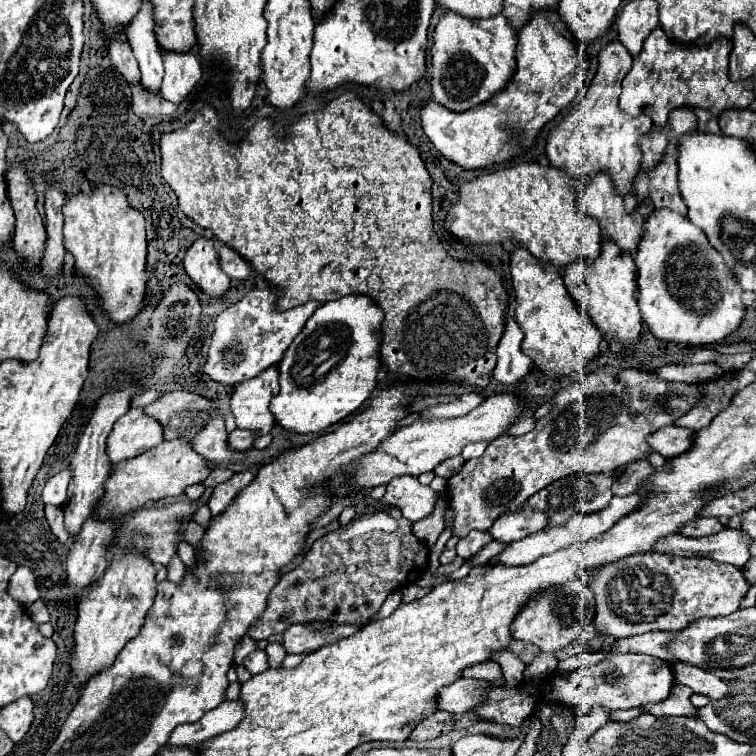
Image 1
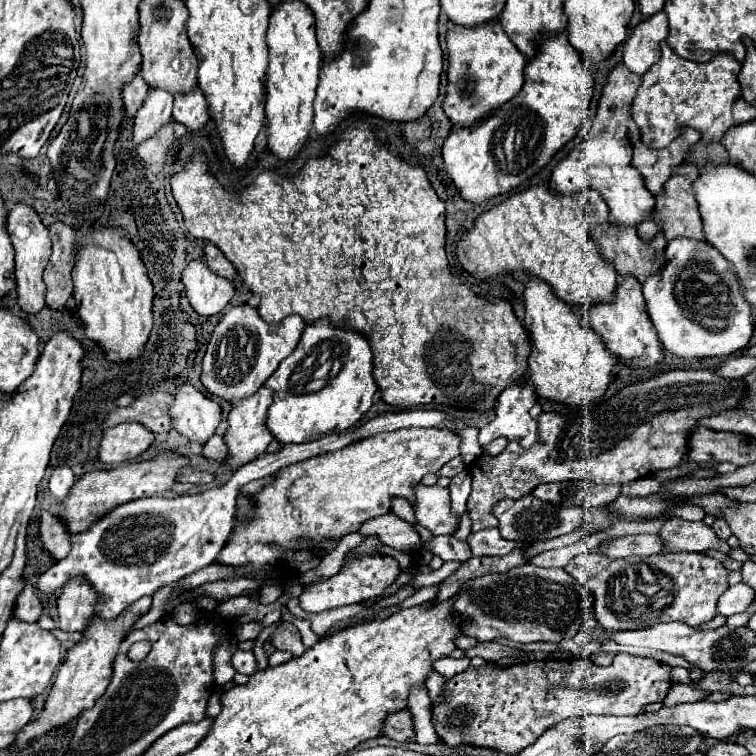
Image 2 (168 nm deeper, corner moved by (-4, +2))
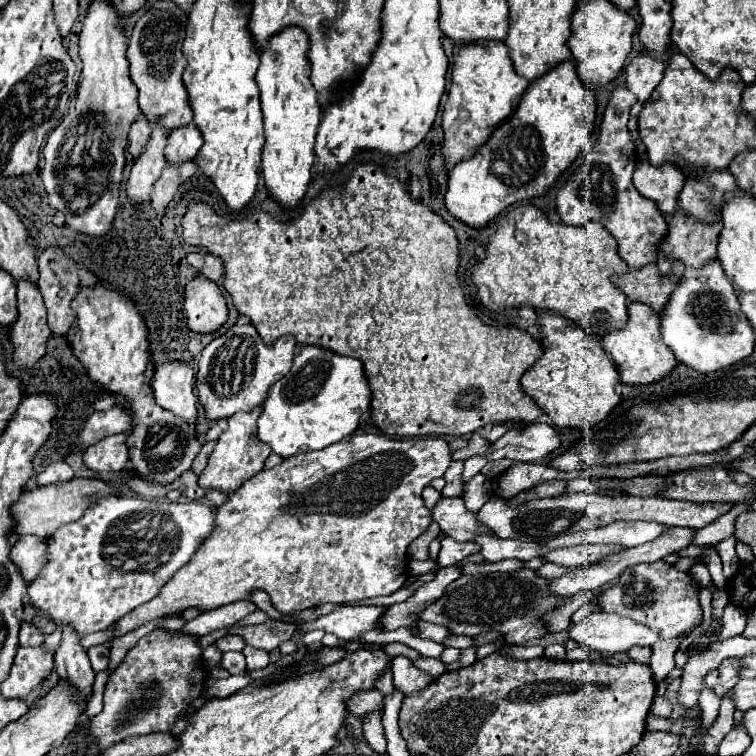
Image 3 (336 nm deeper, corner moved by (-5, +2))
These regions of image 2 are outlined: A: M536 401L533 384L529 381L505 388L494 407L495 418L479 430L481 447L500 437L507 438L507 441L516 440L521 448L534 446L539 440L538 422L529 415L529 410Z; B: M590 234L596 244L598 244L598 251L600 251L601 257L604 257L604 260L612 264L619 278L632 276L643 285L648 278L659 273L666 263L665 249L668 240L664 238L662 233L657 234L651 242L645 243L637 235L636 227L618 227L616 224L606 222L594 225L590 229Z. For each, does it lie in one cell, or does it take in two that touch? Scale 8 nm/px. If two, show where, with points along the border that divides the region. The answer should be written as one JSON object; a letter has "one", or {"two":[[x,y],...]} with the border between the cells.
{"A":"one","B":"one"}

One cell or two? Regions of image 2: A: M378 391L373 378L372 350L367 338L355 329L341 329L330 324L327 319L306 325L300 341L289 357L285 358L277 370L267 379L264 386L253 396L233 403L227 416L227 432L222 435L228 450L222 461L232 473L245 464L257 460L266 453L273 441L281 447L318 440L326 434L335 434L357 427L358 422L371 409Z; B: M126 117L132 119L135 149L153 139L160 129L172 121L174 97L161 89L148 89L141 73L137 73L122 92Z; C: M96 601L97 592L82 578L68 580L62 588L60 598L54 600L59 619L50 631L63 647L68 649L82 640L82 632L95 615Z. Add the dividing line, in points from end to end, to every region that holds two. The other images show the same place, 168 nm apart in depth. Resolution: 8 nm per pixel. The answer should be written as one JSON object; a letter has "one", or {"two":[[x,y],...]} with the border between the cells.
{"A":{"two":[[264,385],[271,391],[272,396],[271,403],[266,410],[264,424],[274,440]]},"B":{"two":[[149,89],[141,105],[133,120]]},"C":{"two":[[55,626],[63,631],[79,631],[81,633]]}}

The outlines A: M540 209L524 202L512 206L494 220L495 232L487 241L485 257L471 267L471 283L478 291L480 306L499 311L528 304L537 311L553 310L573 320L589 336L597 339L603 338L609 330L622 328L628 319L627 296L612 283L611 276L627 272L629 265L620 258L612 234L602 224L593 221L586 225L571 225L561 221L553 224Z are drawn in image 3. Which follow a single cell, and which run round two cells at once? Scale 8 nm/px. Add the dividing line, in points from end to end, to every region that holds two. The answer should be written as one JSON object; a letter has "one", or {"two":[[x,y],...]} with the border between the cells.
{"A":"one"}

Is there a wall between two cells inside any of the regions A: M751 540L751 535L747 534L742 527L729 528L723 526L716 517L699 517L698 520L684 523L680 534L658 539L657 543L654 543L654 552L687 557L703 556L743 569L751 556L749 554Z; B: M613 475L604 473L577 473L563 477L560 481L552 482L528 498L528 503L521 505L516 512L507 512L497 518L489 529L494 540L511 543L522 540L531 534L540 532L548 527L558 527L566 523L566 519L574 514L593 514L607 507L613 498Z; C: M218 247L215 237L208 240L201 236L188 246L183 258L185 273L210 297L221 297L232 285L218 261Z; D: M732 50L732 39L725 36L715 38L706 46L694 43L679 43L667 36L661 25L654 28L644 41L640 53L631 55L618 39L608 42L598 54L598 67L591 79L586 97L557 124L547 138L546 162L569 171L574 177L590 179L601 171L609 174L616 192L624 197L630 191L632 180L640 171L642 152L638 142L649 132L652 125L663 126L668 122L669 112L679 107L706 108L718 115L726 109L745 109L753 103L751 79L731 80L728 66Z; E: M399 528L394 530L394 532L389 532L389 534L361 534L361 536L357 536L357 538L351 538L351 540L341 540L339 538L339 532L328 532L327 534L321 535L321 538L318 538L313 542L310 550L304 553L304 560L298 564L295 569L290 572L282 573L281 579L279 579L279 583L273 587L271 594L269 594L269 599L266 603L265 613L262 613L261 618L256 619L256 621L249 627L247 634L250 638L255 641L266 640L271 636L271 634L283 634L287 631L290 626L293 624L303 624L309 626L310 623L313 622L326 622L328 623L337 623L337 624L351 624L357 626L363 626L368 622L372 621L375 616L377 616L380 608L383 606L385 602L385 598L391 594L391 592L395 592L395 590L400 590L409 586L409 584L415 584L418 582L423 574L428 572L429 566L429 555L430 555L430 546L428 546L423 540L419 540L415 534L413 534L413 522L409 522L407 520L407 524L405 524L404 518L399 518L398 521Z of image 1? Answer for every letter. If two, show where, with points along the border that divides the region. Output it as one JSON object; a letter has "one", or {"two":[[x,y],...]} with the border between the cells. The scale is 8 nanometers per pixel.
{"A":{"two":[[726,527],[702,537],[680,534]]},"B":{"two":[[527,505],[542,511],[547,516],[548,526]]},"C":"one","D":{"two":[[632,55],[630,67],[620,81],[618,105],[631,115],[645,114],[654,124]]},"E":"one"}

